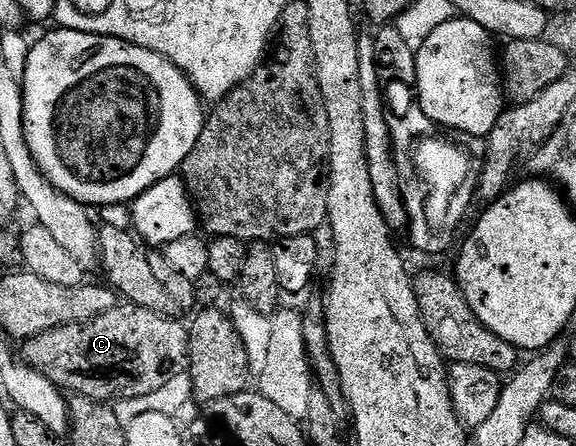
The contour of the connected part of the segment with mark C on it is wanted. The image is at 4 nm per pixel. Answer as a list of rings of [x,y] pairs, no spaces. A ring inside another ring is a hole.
[[[119,303],[113,311],[97,315],[97,319],[53,327],[53,331],[30,337],[22,342],[21,360],[24,365],[45,375],[45,379],[52,381],[58,389],[77,397],[87,397],[90,401],[118,403],[153,395],[153,391],[161,391],[161,387],[165,387],[169,379],[186,373],[189,369],[189,329],[186,324],[183,326],[181,322],[174,321],[175,319],[174,316],[154,313],[145,307]]]

